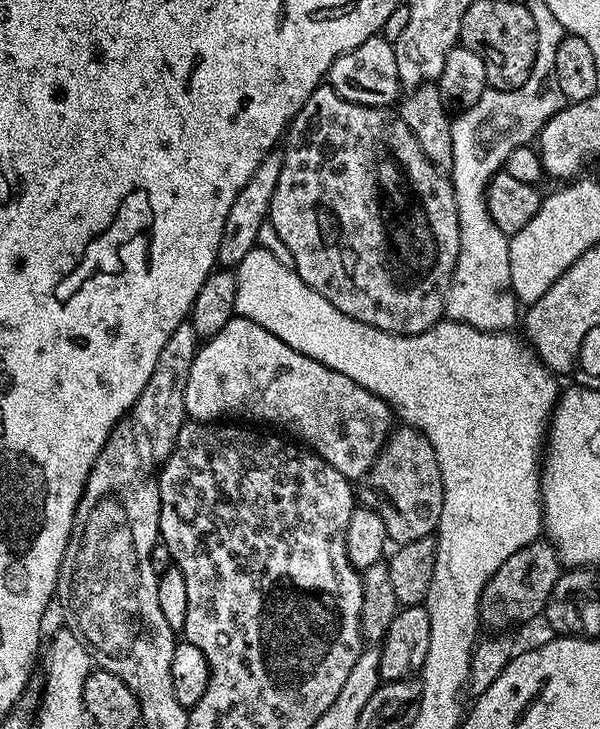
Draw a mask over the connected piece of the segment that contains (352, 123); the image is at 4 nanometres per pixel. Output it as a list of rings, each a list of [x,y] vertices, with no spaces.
[[[325,82],[317,86],[314,94],[310,94],[310,98],[306,98],[302,110],[298,110],[298,114],[288,125],[282,140],[282,151],[284,153],[282,175],[278,177],[277,189],[274,190],[273,200],[269,203],[267,219],[272,222],[275,230],[278,230],[279,238],[293,255],[292,267],[302,278],[302,282],[306,282],[306,286],[322,294],[326,302],[338,306],[342,314],[383,332],[395,332],[398,336],[413,336],[439,324],[444,316],[444,303],[448,297],[454,266],[458,262],[460,249],[458,206],[451,179],[429,162],[414,134],[410,134],[410,126],[406,126],[406,122],[402,122],[402,118],[395,111],[350,102],[338,95],[331,84]]]

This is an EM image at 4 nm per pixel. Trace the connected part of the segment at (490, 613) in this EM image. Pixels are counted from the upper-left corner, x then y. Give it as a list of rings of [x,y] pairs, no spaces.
[[[537,538],[533,544],[522,546],[522,550],[514,550],[498,570],[486,582],[480,595],[480,622],[488,630],[504,630],[515,624],[524,624],[543,613],[546,602],[550,598],[550,590],[554,590],[554,582],[558,582],[562,571],[562,561],[547,539]]]

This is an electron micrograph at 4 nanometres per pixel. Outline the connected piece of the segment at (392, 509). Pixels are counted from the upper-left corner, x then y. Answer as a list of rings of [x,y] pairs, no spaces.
[[[400,426],[389,432],[388,439],[384,441],[383,450],[378,454],[372,469],[368,471],[367,484],[368,496],[372,499],[369,500],[371,507],[376,509],[376,513],[382,518],[382,522],[386,522],[388,539],[393,545],[399,546],[418,542],[418,538],[426,538],[435,533],[442,518],[442,498],[444,497],[442,470],[438,466],[434,446],[430,446],[430,442],[424,437],[424,433],[420,429]]]

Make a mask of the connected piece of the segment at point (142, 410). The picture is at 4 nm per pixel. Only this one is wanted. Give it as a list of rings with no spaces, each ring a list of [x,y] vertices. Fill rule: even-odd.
[[[191,322],[180,324],[178,330],[170,334],[166,346],[162,346],[162,354],[158,354],[158,363],[154,365],[154,374],[150,374],[150,382],[146,382],[146,390],[142,390],[136,403],[135,427],[142,433],[147,455],[151,459],[153,456],[157,462],[167,460],[169,454],[176,449],[178,434],[186,423],[186,378],[190,378],[190,366],[196,357],[197,347],[198,337],[194,326]]]

